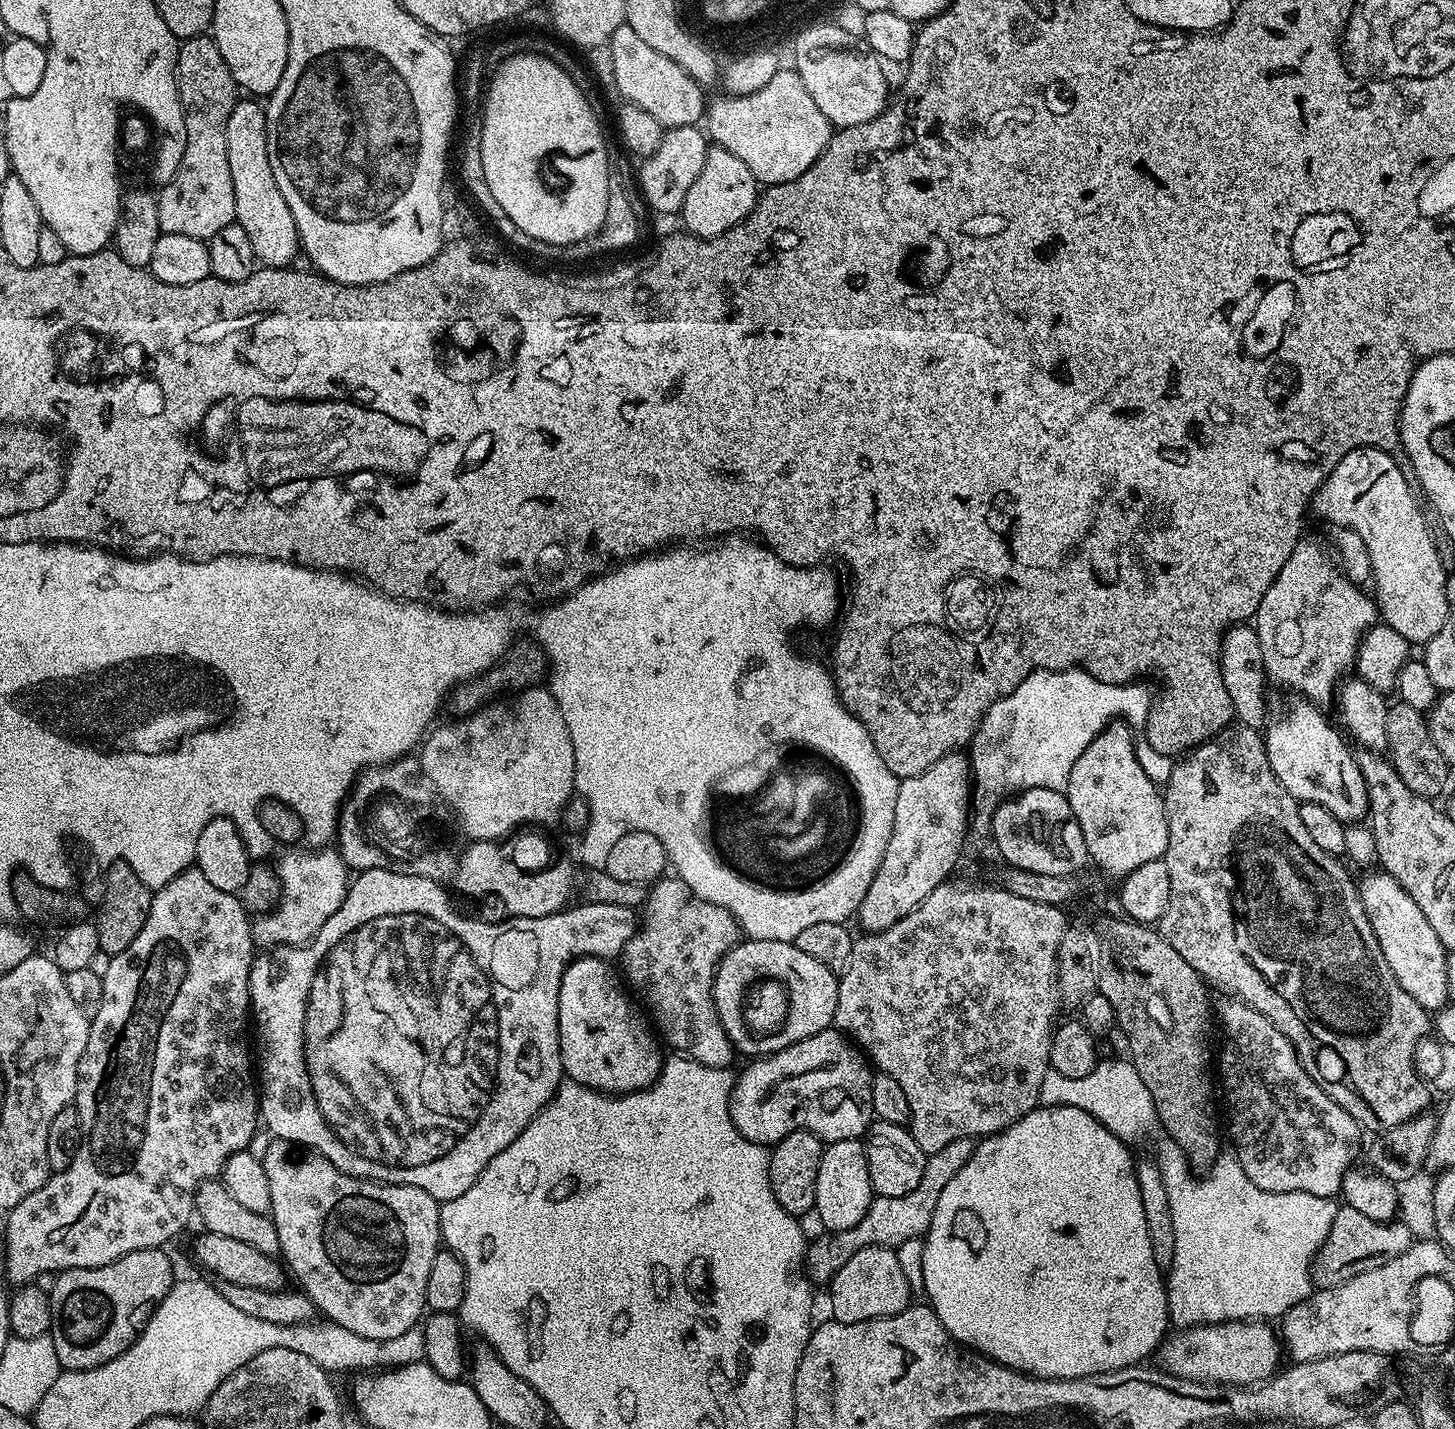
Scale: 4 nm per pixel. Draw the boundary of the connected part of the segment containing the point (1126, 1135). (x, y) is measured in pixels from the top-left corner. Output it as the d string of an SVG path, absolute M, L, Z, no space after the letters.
M1101 1059L1082 1078L1066 1078L1057 1068L1049 1067L1042 1078L1040 1104L1046 1108L1054 1106L1074 1106L1078 1110L1086 1110L1110 1134L1114 1134L1125 1144L1135 1145L1135 1140L1144 1140L1148 1136L1148 1124L1157 1123L1156 1107L1150 1098L1150 1090L1146 1090L1146 1082L1138 1078L1138 1070L1133 1066L1131 1059L1104 1060Z

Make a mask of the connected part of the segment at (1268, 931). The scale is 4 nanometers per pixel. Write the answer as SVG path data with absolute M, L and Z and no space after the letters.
M1239 722L1223 728L1205 744L1199 744L1173 763L1170 778L1162 788L1168 827L1168 841L1162 859L1166 874L1170 876L1170 902L1158 922L1158 931L1205 981L1220 988L1229 988L1232 991L1229 993L1237 994L1245 1004L1270 1018L1270 1022L1274 1022L1276 1029L1294 1046L1296 1057L1302 1062L1306 1074L1310 1074L1317 1086L1334 1098L1346 1114L1354 1117L1361 1129L1368 1131L1369 1128L1369 1133L1376 1134L1420 1115L1429 1107L1430 1088L1417 1072L1414 1058L1416 1044L1421 1043L1427 1037L1424 1035L1430 1032L1430 1012L1418 1006L1418 1002L1414 1002L1414 998L1398 986L1398 978L1394 978L1394 970L1390 970L1390 962L1386 962L1386 954L1382 954L1382 946L1378 946L1378 938L1374 938L1374 930L1366 918L1357 881L1348 877L1347 870L1340 865L1337 857L1326 854L1326 850L1320 849L1310 839L1306 826L1302 826L1300 804L1289 794L1287 787L1276 780L1279 780L1278 773L1271 769L1267 760L1263 735Z

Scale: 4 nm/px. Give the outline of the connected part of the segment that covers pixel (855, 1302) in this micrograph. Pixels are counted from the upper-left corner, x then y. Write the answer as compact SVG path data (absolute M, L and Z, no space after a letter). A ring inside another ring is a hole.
M875 1244L866 1246L846 1262L832 1275L831 1319L843 1324L853 1324L863 1320L877 1320L898 1314L910 1307L914 1293L906 1282L906 1274L902 1274L902 1266L898 1266L895 1251Z

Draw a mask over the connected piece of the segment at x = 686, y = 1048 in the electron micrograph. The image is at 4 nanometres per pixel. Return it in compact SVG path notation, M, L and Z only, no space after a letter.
M661 878L651 885L648 899L642 905L642 919L636 933L620 953L618 964L621 964L619 967L627 987L640 995L639 1003L646 1012L648 1007L647 1015L651 1023L658 1032L660 1027L659 1035L667 1047L668 1044L672 1047L673 1053L686 1056L694 1062L702 1062L702 1066L727 1069L732 1060L734 1045L720 1025L712 997L712 979L716 976L716 967L720 965L721 958L736 944L741 943L740 923L732 917L730 910L698 898L678 878L668 879Z

